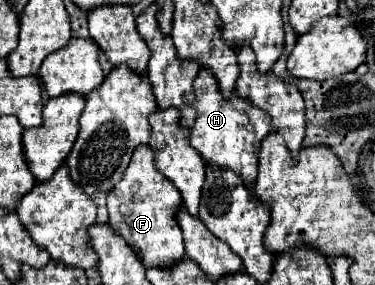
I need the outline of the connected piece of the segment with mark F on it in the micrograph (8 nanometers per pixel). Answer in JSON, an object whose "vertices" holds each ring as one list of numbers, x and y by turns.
{"vertices":[[142,144,142,148,134,150,124,178,108,192,108,224,126,240,126,244,130,244,144,268,166,268,184,260,184,242,176,220,180,206,182,200,178,196,178,188,174,188,174,184,154,168,150,148]]}

